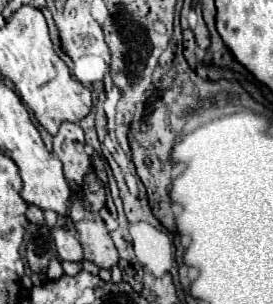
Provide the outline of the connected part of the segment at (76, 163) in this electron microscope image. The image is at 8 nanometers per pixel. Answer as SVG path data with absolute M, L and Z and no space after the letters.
M65 121L59 127L59 133L53 137L53 153L63 163L65 179L73 189L79 189L83 175L91 167L91 159L85 153L85 139L83 129L77 123Z

